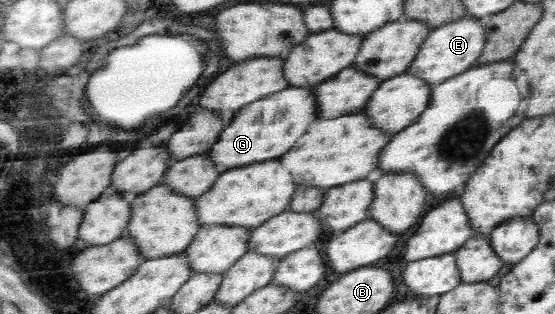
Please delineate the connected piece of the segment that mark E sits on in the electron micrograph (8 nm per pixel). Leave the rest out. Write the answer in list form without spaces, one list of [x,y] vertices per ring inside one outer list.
[[[471,16],[432,29],[428,41],[424,43],[423,50],[420,51],[419,57],[416,58],[409,72],[427,80],[434,86],[475,68],[479,64],[479,59],[483,57],[488,43],[487,31],[482,22],[483,20]]]

